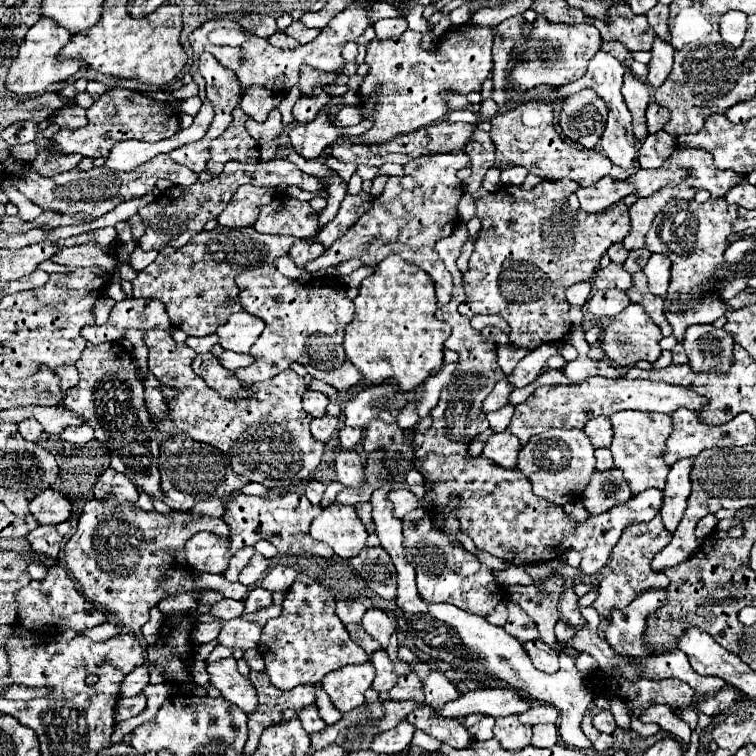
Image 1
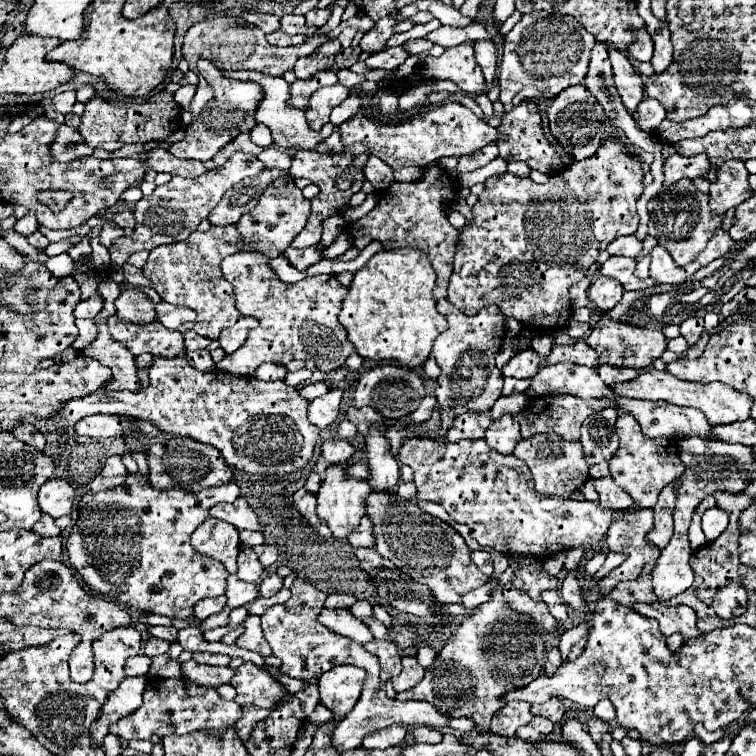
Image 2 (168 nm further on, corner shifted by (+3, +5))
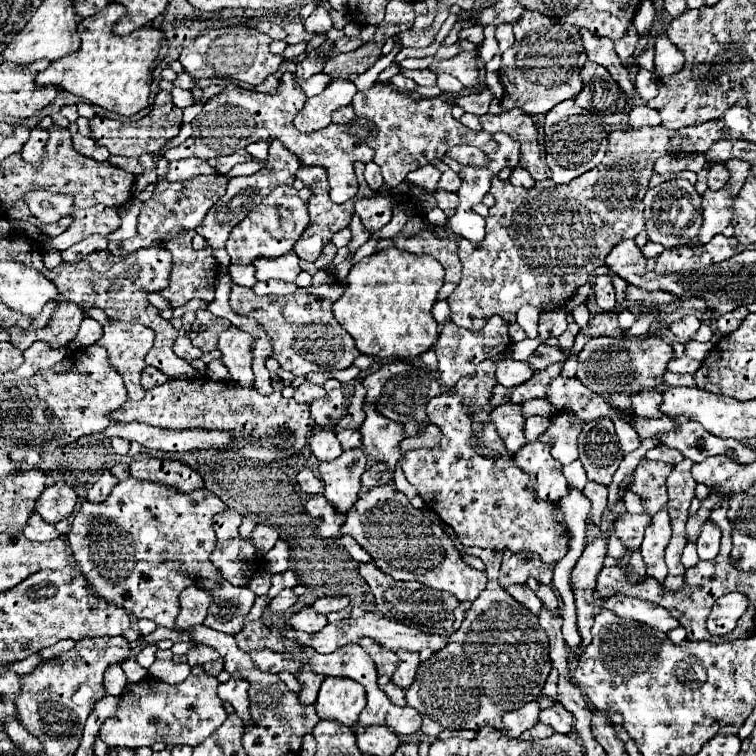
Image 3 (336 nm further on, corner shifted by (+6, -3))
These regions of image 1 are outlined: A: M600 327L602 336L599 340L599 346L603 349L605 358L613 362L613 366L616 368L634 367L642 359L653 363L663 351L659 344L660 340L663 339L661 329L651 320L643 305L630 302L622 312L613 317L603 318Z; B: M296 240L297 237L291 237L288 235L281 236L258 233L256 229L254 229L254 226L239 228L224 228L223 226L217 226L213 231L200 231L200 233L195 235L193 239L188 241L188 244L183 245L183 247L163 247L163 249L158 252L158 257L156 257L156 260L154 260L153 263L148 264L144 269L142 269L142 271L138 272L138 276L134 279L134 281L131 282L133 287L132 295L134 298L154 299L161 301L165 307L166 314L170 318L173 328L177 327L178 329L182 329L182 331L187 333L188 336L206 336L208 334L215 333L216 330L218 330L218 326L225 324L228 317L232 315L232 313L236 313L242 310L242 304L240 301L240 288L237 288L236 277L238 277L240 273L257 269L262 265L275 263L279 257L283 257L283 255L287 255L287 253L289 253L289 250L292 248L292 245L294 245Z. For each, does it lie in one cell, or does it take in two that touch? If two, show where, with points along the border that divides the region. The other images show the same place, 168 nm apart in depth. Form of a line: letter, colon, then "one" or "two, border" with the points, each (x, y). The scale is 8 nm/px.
A: one
B: one

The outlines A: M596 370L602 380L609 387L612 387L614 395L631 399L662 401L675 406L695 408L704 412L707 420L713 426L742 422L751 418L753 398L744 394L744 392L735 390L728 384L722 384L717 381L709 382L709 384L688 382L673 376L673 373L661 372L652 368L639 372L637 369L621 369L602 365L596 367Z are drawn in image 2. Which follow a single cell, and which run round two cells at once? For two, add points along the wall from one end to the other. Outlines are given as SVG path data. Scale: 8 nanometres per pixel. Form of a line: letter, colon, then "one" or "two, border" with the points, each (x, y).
A: two, border (639, 372), (632, 379), (611, 386)

